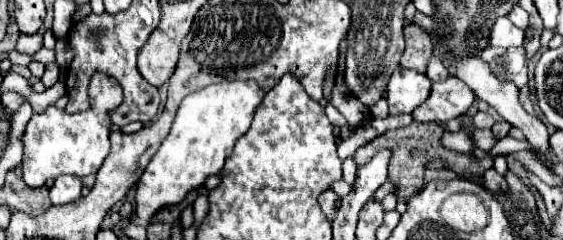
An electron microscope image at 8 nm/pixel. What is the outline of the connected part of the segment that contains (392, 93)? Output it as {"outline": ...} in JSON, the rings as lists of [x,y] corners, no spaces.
{"outline":[[[397,67],[387,85],[387,93],[389,115],[413,113],[413,109],[419,107],[429,97],[431,81],[423,73]]]}

